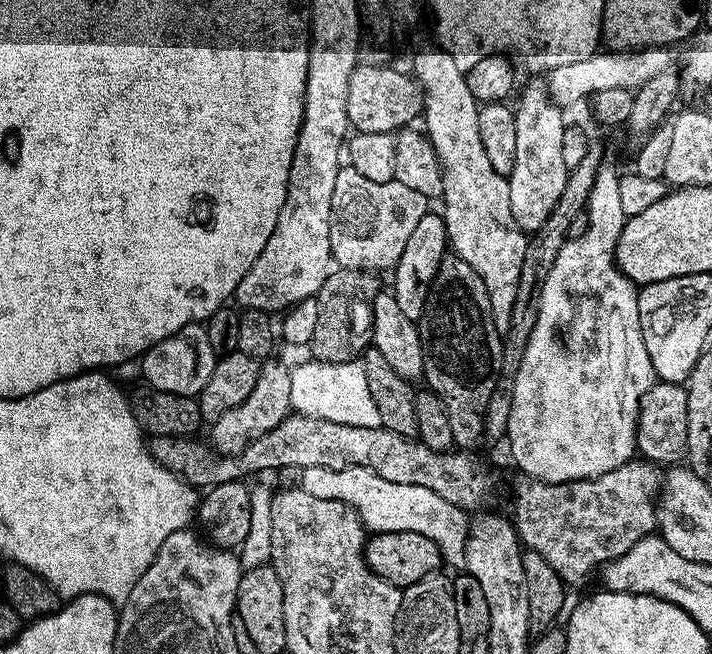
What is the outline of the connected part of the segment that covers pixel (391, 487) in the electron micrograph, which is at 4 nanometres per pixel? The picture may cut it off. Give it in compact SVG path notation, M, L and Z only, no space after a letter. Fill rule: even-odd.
M356 466L349 470L330 470L322 467L303 469L301 487L319 500L338 500L358 513L364 527L371 533L420 534L437 542L447 534L448 522L445 507L437 494L424 487L400 487L373 474L367 467Z

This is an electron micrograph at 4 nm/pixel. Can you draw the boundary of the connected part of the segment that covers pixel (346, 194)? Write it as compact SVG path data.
M341 166L334 178L332 195L332 220L330 226L330 246L332 259L342 268L361 268L364 272L375 274L383 268L395 269L405 244L430 204L418 190L402 186L396 179L386 182L370 182L358 170Z

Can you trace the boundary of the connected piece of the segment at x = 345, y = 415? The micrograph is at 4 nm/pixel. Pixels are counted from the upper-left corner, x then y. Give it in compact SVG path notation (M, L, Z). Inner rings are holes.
M309 359L308 364L291 367L289 402L297 413L354 427L381 427L380 408L376 405L373 385L368 385L361 361L322 364Z

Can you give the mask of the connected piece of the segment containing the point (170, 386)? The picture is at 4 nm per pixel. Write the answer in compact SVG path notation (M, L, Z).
M193 322L149 348L139 364L149 389L181 398L196 398L206 382L210 382L210 374L214 372L217 359L218 352L212 347L207 327L203 323Z

